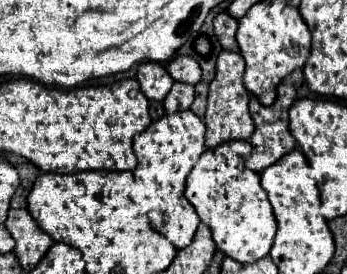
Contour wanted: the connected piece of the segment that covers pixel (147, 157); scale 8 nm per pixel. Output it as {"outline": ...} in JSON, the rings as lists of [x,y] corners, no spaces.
{"outline":[[[182,111],[182,113],[160,117],[148,129],[144,129],[134,137],[134,153],[138,157],[138,165],[132,170],[134,181],[130,185],[128,197],[138,205],[138,209],[144,215],[152,209],[162,211],[164,223],[158,231],[176,249],[190,245],[196,227],[200,223],[196,209],[184,197],[184,181],[188,173],[194,169],[194,165],[198,163],[198,159],[202,157],[202,153],[206,151],[204,135],[206,135],[204,121],[192,111]]]}

